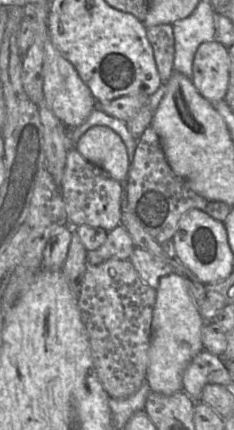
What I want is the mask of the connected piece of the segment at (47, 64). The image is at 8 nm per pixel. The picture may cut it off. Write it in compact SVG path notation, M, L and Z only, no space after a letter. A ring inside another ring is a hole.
M49 38L45 44L43 62L43 94L46 105L67 128L76 128L86 121L97 101L82 81L74 66L63 57Z

